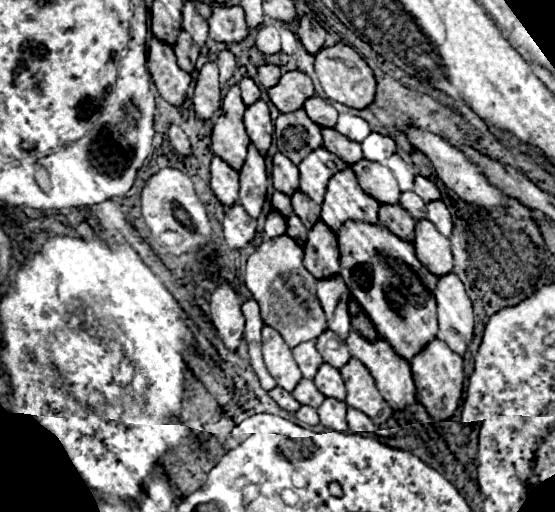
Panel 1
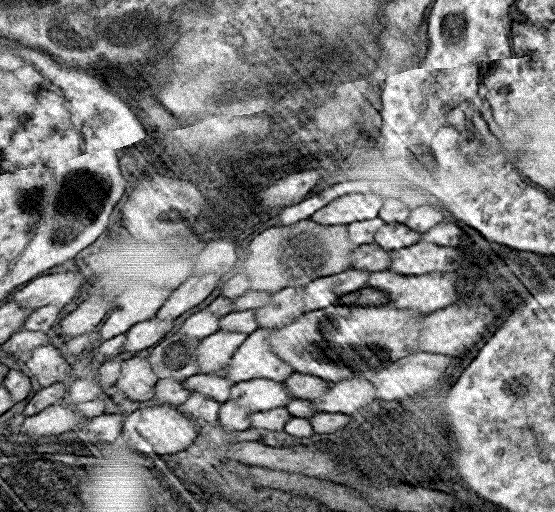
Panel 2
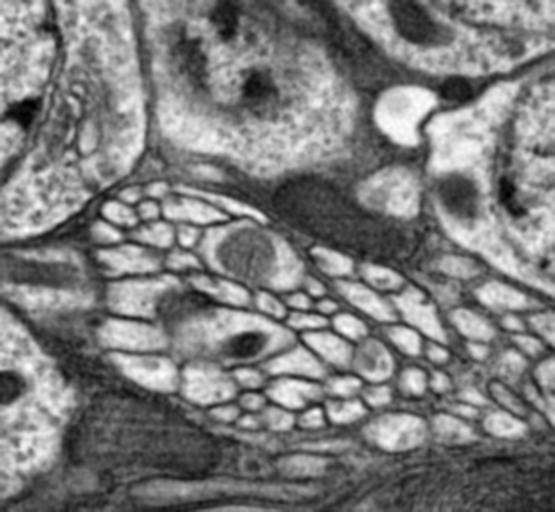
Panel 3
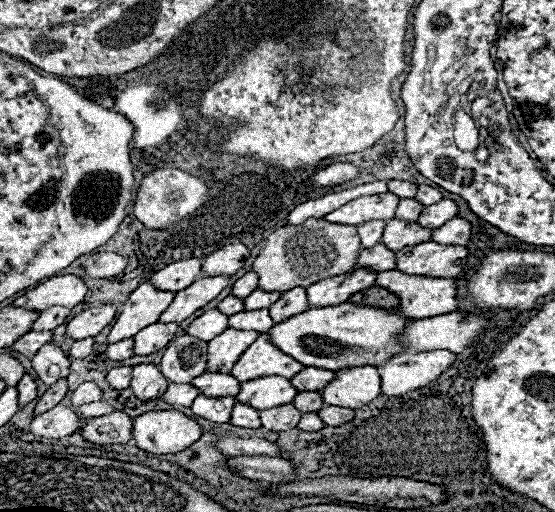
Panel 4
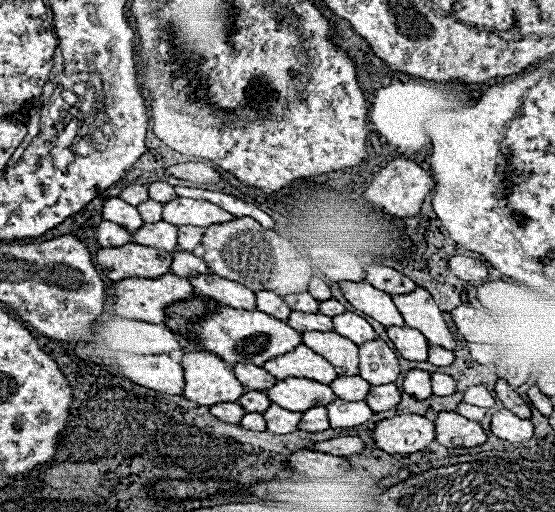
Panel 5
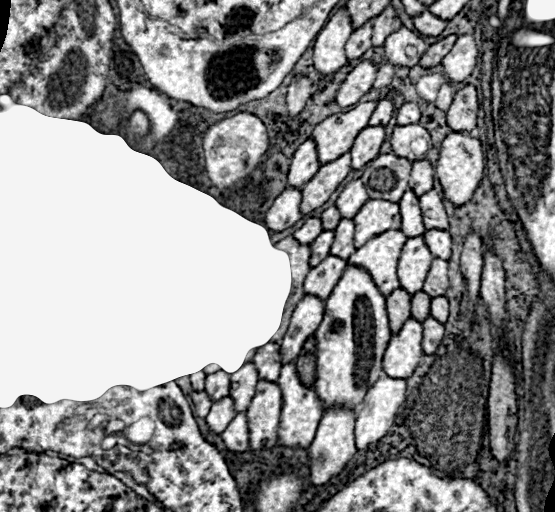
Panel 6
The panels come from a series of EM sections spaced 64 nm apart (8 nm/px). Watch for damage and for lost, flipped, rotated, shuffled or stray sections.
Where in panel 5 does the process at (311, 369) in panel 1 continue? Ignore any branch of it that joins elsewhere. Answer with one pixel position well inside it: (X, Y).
(189, 239)

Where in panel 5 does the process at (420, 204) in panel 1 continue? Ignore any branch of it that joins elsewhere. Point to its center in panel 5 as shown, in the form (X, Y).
(255, 401)

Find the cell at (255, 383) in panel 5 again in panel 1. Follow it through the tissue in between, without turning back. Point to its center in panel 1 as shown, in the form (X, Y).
(398, 221)

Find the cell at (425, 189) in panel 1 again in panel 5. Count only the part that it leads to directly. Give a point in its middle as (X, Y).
(255, 421)

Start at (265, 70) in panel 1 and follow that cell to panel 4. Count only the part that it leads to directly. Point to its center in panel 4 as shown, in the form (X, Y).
(118, 379)

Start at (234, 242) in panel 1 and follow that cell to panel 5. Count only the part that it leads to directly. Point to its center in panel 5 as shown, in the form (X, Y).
(338, 266)

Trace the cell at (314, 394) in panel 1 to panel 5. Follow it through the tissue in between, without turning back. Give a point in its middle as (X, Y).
(150, 211)

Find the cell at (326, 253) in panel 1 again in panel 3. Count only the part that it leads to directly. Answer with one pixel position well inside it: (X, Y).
(264, 301)

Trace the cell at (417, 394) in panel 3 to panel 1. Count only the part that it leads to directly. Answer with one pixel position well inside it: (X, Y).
(294, 85)

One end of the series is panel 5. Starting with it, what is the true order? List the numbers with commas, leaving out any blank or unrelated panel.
5, 3, 4, 6, 2, 1

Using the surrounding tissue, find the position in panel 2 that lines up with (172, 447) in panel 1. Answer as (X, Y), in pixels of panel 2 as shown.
(378, 46)

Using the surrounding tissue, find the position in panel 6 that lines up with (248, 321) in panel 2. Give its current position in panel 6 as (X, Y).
(340, 250)

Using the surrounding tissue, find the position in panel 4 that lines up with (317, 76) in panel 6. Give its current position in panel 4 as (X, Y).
(94, 278)

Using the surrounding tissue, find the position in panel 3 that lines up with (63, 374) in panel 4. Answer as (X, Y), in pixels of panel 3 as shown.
(491, 374)

